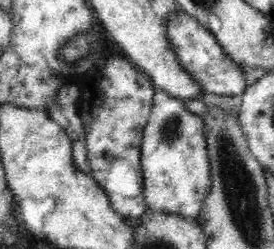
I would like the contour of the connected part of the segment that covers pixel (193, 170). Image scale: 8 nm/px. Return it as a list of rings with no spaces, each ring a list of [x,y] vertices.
[[[156,89],[141,149],[143,192],[149,211],[198,219],[212,187],[204,118],[190,112],[183,100]]]

